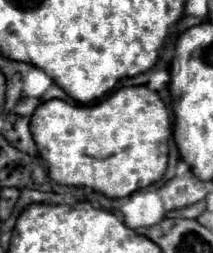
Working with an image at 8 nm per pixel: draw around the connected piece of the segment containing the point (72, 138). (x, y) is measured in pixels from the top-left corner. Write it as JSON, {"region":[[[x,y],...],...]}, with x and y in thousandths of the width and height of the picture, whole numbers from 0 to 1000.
{"region":[[[629,336],[526,360],[507,383],[423,415],[338,415],[282,391],[207,399],[150,455],[150,542],[169,549],[178,621],[216,644],[244,715],[282,731],[432,739],[526,787],[601,779],[770,692],[789,644],[798,455],[732,360],[704,360],[685,336]]]}

